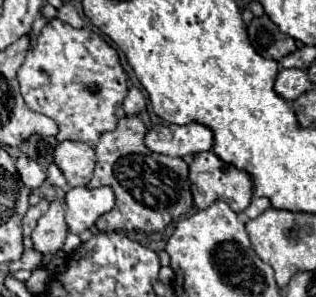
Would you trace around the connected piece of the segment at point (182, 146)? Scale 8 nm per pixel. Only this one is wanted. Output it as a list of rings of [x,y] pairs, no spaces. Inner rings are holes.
[[[159,123],[145,135],[145,145],[155,151],[169,157],[185,157],[189,153],[201,153],[209,151],[213,147],[213,133],[209,127],[191,123],[191,125],[171,125],[171,123]]]

